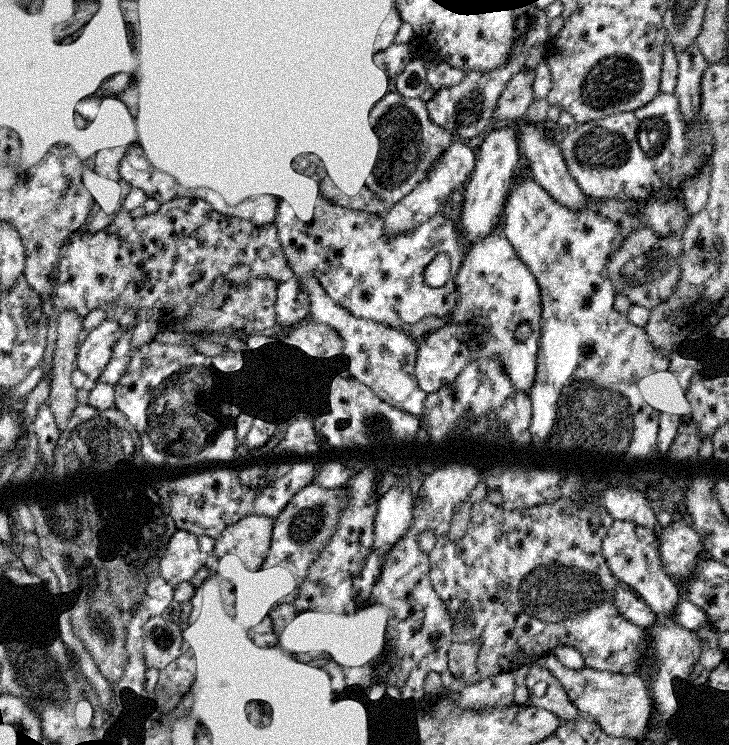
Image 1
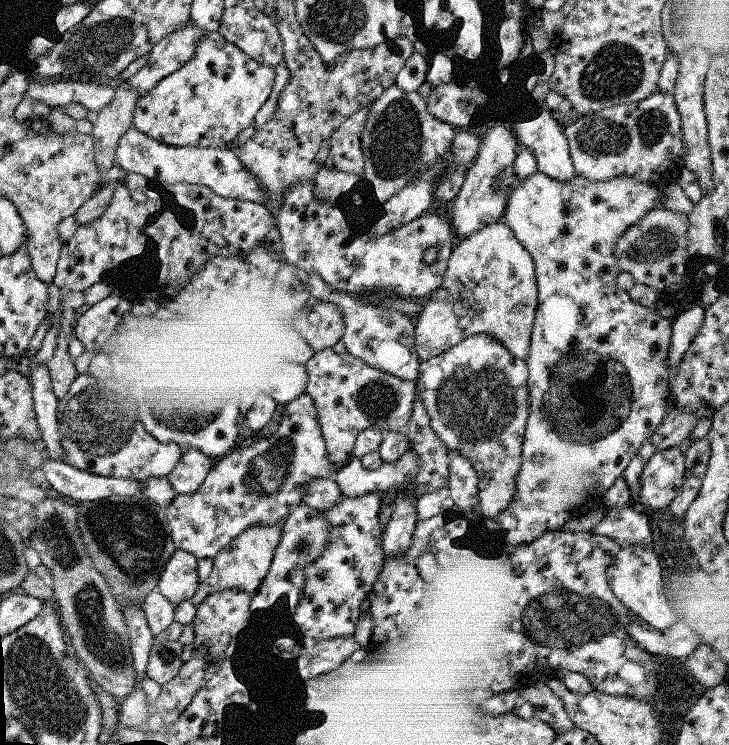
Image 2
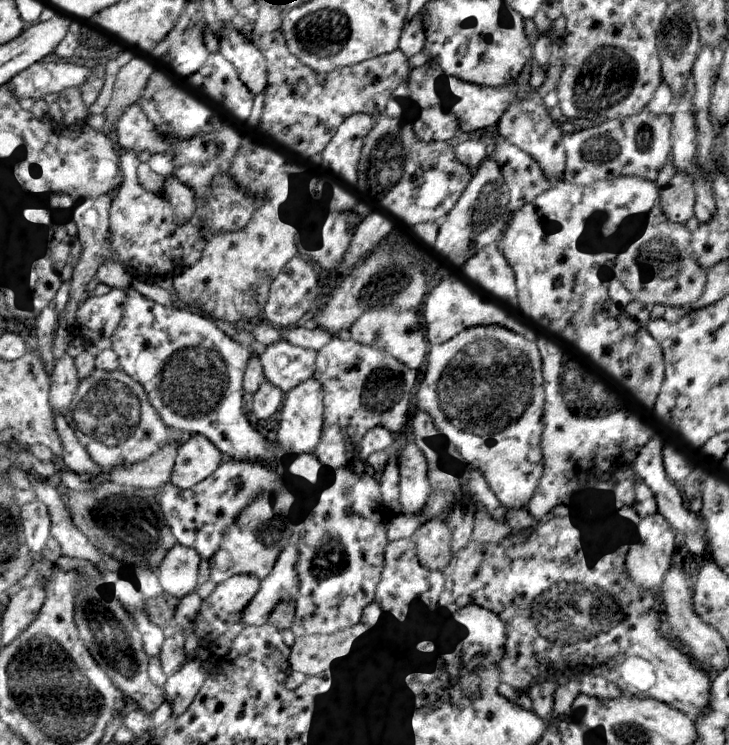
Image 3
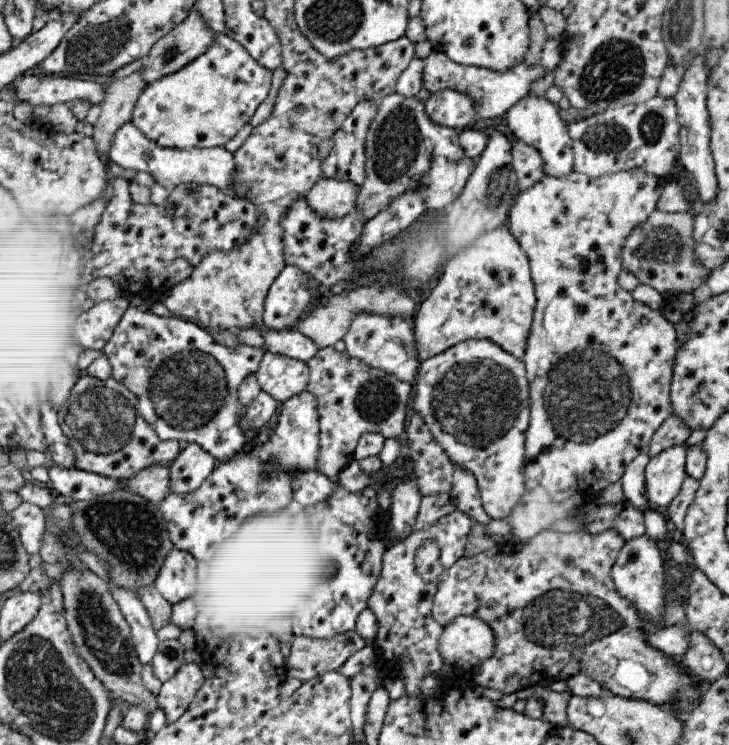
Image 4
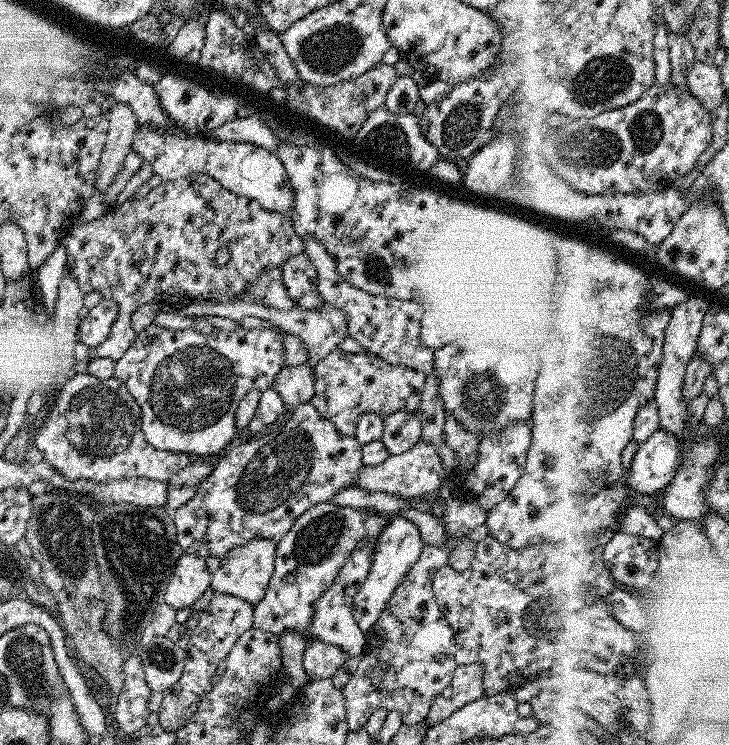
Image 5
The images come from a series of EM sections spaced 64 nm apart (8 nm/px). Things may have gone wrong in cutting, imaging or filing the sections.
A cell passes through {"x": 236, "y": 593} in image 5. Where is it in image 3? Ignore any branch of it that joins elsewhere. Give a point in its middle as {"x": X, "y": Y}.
{"x": 251, "y": 545}

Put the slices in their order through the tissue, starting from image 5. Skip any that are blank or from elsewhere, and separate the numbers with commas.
5, 1, 2, 4, 3

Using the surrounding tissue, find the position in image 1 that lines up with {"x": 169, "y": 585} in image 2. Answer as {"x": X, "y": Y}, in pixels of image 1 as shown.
{"x": 168, "y": 563}

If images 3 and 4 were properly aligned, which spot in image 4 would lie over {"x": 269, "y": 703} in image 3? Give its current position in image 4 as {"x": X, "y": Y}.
{"x": 267, "y": 706}

